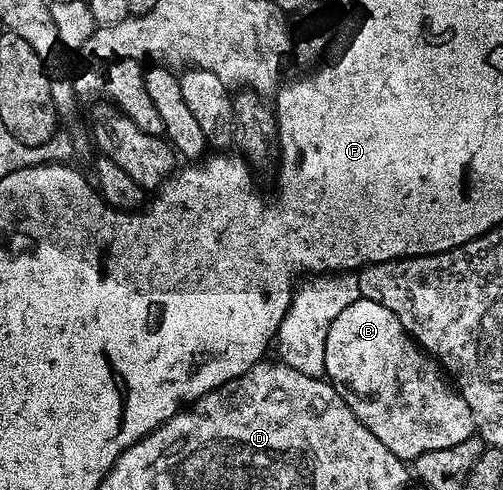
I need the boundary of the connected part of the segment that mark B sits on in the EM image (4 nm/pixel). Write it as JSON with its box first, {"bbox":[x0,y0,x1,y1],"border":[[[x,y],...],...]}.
{"bbox":[323,297,477,459],"border":[[[360,297],[357,303],[349,303],[349,307],[333,319],[333,327],[329,327],[329,335],[325,338],[323,371],[337,395],[345,399],[349,411],[353,411],[353,415],[357,415],[357,419],[361,419],[361,423],[365,423],[365,427],[398,457],[413,459],[425,455],[425,451],[457,447],[457,443],[463,443],[476,432],[477,426],[465,399],[445,376],[439,362],[411,340],[405,327],[401,327],[401,319],[397,319],[389,307],[373,303],[373,299]]]}

